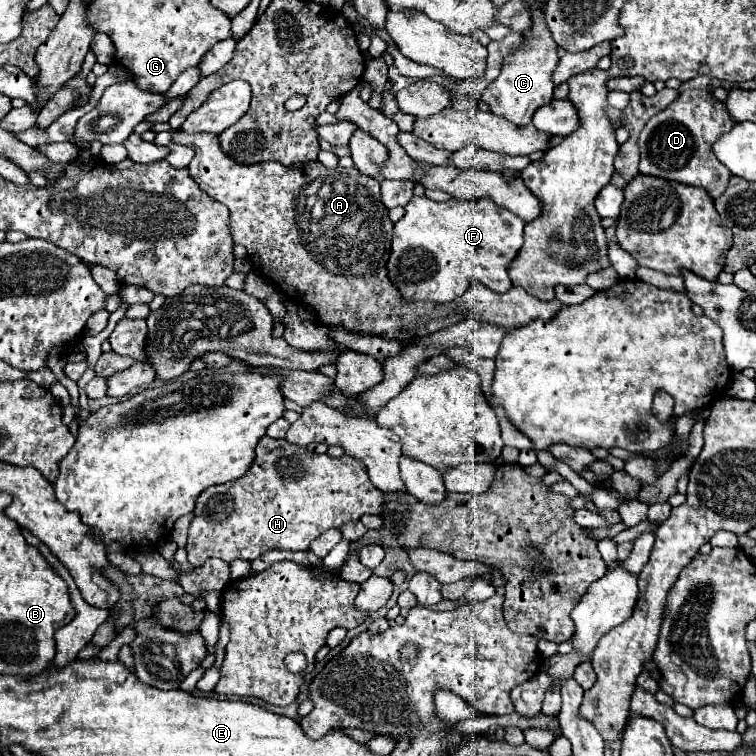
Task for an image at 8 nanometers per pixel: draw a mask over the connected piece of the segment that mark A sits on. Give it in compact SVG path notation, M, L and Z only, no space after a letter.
M174 131L172 137L196 149L188 165L190 175L204 193L230 209L232 239L246 247L248 259L256 271L274 281L290 301L314 309L318 321L326 327L346 327L358 335L376 335L410 343L416 339L416 333L412 327L404 325L418 323L422 327L432 317L466 313L468 319L480 325L490 323L502 329L514 329L534 319L546 321L562 307L558 299L546 303L520 287L494 293L480 281L472 281L456 303L402 301L386 269L392 243L392 221L388 219L388 209L380 201L380 183L376 179L364 177L358 169L330 169L320 161L308 161L301 167L282 165L278 161L244 165L222 151L214 133L188 135L184 131Z

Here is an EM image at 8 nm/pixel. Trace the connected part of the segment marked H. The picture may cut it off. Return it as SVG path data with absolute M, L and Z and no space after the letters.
M262 437L256 447L252 469L238 481L208 487L194 507L194 519L188 531L188 563L192 567L204 565L206 559L218 557L232 563L234 559L254 561L270 549L306 551L310 541L330 527L342 527L348 521L358 521L362 515L380 515L384 507L384 493L378 491L366 473L366 465L356 457L328 457L310 453L306 447L292 445L286 439Z

